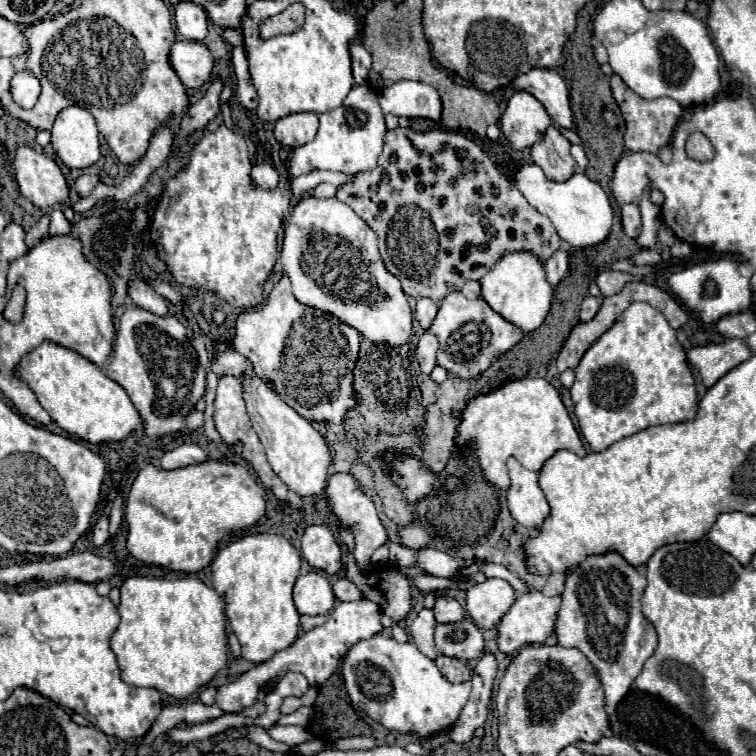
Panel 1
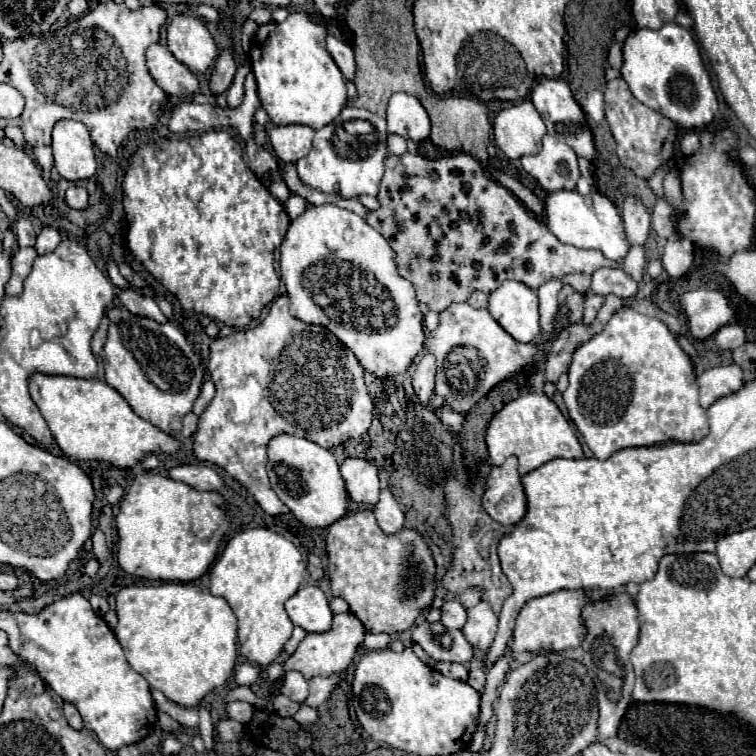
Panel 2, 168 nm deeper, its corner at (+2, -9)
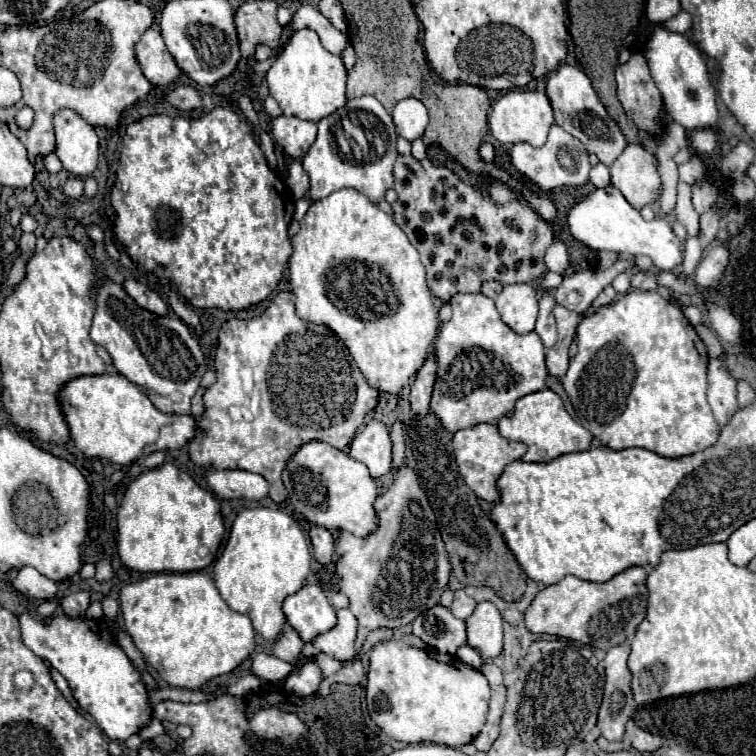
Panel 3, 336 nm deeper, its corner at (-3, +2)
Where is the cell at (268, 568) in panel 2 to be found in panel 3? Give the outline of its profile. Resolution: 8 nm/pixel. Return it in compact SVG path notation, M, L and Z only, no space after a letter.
M257 506L241 510L233 520L227 546L213 566L213 580L231 610L247 612L255 632L265 640L275 640L287 622L281 604L303 586L309 564L309 546L297 522L281 510Z

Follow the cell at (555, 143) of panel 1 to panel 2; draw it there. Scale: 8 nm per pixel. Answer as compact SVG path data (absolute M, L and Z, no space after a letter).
M546 135L542 139L540 153L526 155L520 161L524 171L532 175L546 191L574 189L580 177L576 153L554 135Z

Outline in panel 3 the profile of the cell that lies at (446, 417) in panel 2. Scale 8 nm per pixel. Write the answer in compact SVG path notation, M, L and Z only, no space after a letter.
M477 424L475 428L455 432L453 452L455 452L457 464L459 464L459 474L463 476L465 484L479 498L495 504L495 502L499 502L499 490L495 486L495 480L501 476L501 472L507 464L519 460L527 452L527 446L521 442L511 442L511 440L499 436L497 426L493 426L493 424Z

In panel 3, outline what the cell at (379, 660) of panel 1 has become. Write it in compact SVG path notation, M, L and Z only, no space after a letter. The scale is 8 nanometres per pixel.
M391 638L371 648L367 708L371 720L393 740L405 744L437 742L459 748L471 742L485 724L489 706L487 678L457 656L445 662L437 652L425 652Z

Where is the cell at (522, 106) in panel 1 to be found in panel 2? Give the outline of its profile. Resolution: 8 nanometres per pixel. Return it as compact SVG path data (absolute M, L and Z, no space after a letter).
M530 99L502 109L494 119L496 145L510 159L536 155L542 147L544 135L546 125Z

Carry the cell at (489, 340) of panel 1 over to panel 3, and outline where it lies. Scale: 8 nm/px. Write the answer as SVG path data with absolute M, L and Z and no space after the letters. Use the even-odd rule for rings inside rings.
M457 294L449 304L453 318L441 324L435 342L437 382L431 412L447 432L473 428L479 422L497 424L503 416L513 414L515 400L545 388L545 346L535 332L521 336L507 328L495 302L483 294ZM481 300L485 300L485 318Z

